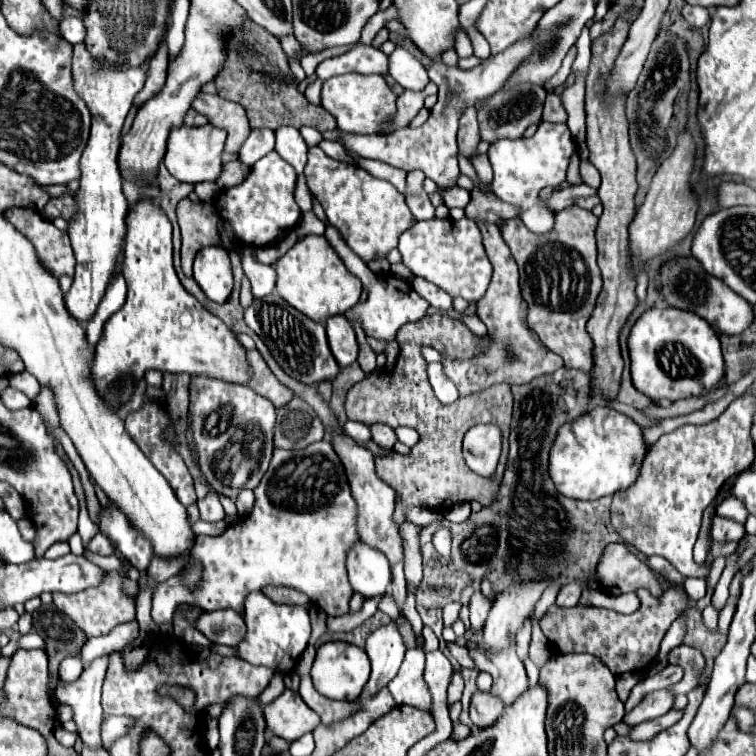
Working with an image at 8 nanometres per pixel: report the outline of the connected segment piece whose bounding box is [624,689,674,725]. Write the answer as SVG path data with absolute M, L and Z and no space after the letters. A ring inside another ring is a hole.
M668 689L652 691L624 717L624 723L638 725L638 723L642 723L646 719L666 715L672 709L672 705L674 705L674 693L668 693Z

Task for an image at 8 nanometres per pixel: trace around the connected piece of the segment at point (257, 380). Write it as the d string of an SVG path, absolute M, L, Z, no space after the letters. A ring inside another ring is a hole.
M256 349L248 351L248 363L250 363L250 369L252 369L250 387L256 393L260 393L262 397L270 399L276 409L284 407L294 397L294 393L274 377L274 373L270 371L270 367L266 365L266 361L262 359L262 355Z

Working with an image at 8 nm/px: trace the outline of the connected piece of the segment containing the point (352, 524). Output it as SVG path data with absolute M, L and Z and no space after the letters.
M318 441L302 451L274 449L268 473L254 489L254 495L256 495L254 509L250 515L244 517L242 523L230 525L218 537L198 535L192 555L196 561L204 565L202 573L204 579L200 581L200 589L196 593L184 589L180 577L170 577L168 581L164 581L164 615L160 615L160 619L154 619L158 625L164 621L172 621L172 611L180 603L196 603L204 611L216 611L216 609L242 611L244 597L250 591L258 591L266 585L282 585L298 589L306 593L314 605L318 605L332 617L348 613L352 587L348 583L346 573L346 551L352 547L354 541L358 541L356 501L350 495L344 467L338 455L334 453L332 445L326 441Z

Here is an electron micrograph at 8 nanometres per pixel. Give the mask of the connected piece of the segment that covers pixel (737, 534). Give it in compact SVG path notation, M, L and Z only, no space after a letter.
M714 515L714 523L712 523L714 541L740 541L742 535L744 535L744 523L728 521L726 517Z

